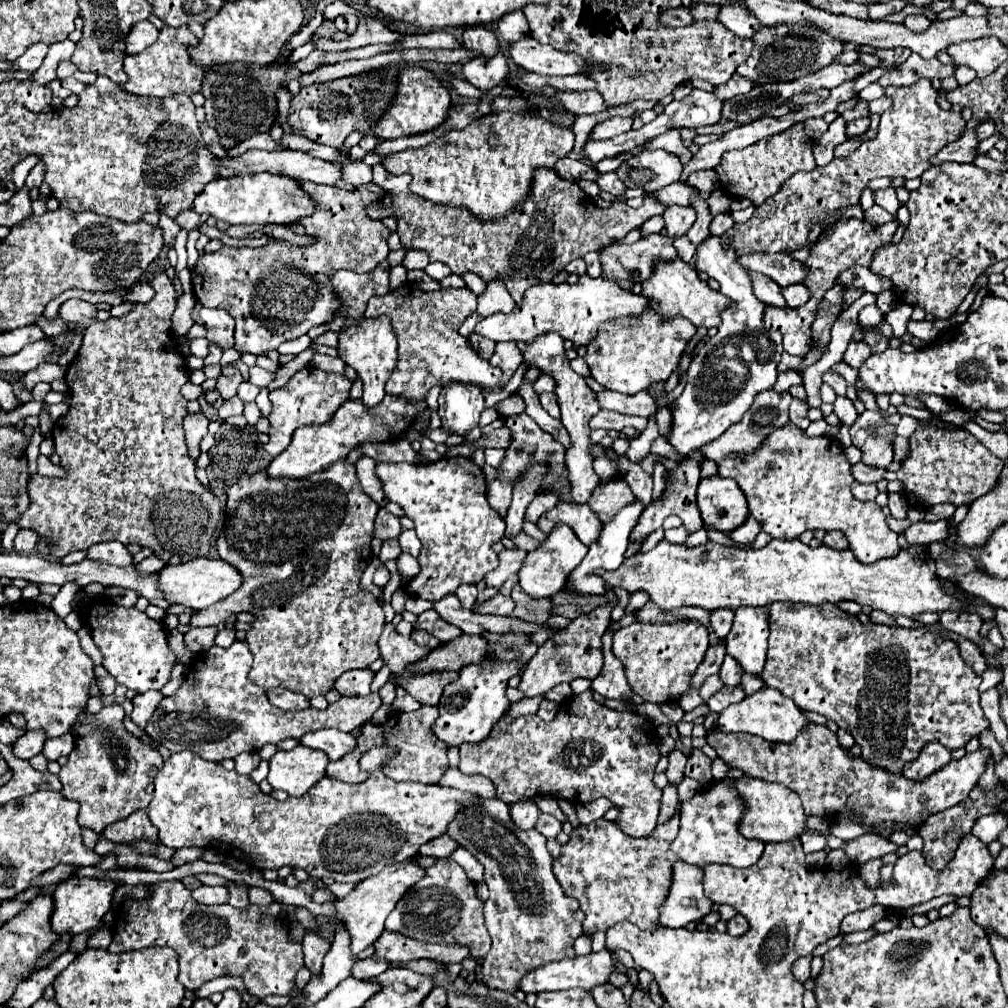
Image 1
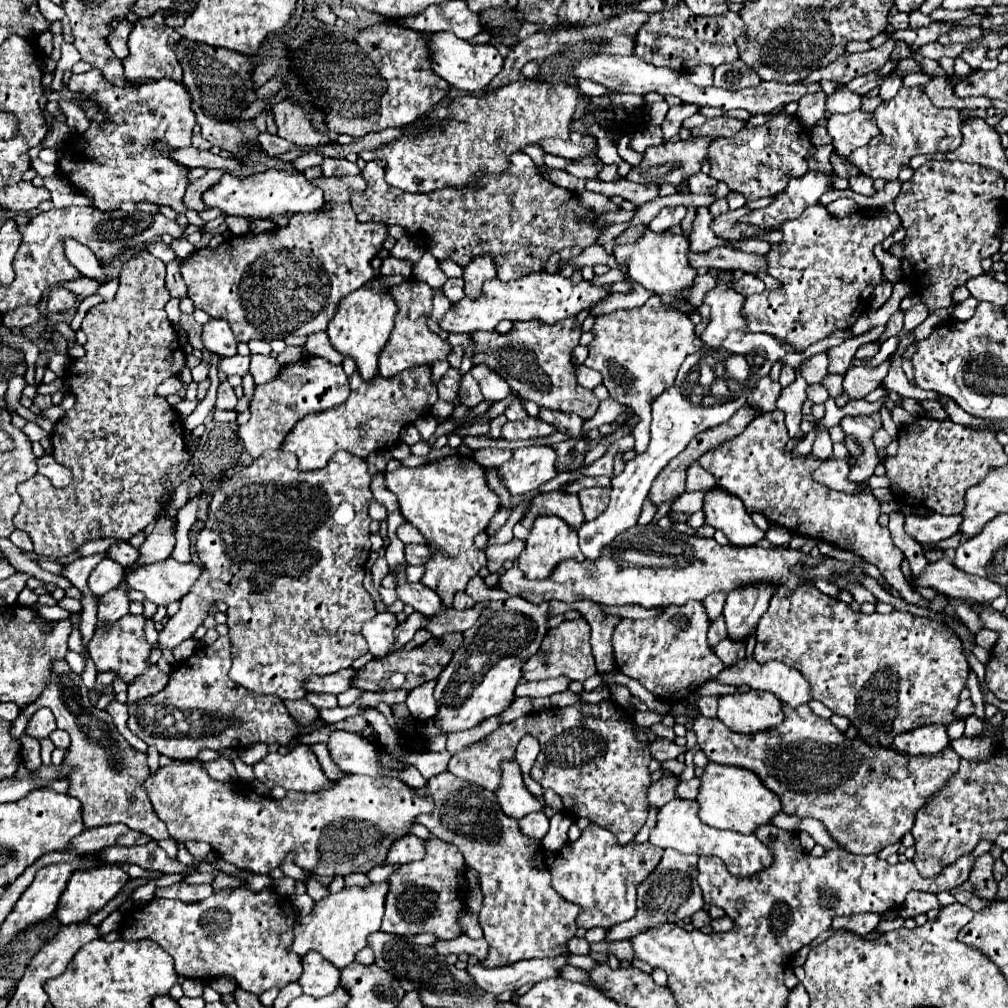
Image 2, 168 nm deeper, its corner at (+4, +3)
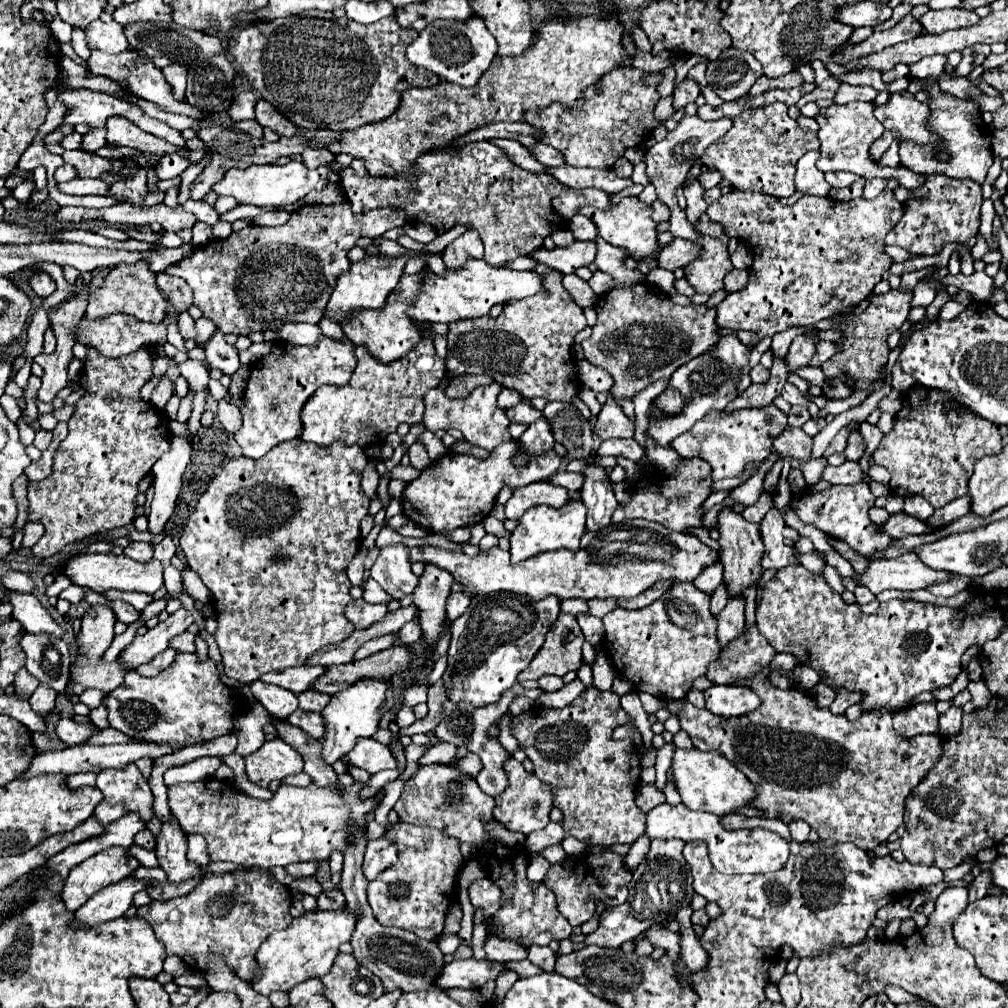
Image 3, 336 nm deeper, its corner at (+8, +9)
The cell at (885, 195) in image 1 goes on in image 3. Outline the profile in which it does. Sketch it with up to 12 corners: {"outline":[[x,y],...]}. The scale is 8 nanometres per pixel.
{"outline":[[827,172],[825,180],[833,188],[847,188],[857,180],[851,172]]}

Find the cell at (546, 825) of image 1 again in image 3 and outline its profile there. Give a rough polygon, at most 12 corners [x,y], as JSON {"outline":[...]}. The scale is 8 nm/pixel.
{"outline":[[505,762],[507,790],[493,816],[511,832],[531,834],[549,824],[549,786]]}

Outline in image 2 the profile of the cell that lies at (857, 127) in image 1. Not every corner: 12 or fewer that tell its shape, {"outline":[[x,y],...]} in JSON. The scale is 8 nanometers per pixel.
{"outline":[[865,110],[831,114],[833,152],[849,158],[881,134]]}

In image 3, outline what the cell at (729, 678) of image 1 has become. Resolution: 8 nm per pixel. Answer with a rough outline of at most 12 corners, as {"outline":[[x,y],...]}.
{"outline":[[731,598],[717,616],[717,640],[725,648],[745,630],[745,600]]}

